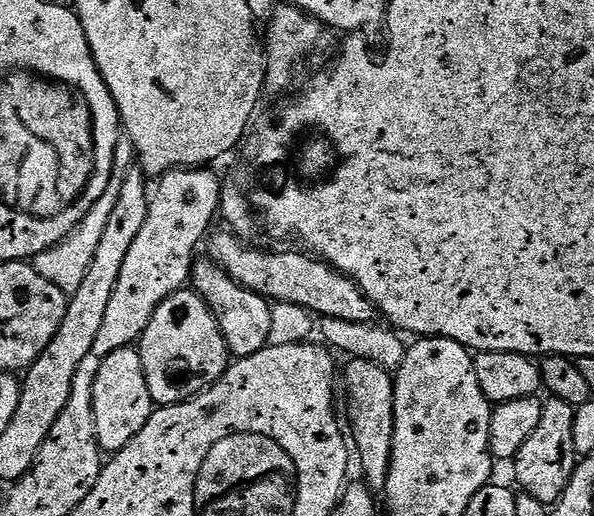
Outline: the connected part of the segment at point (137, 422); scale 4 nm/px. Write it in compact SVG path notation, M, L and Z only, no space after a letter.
M135 346L114 349L114 353L102 361L102 369L98 369L94 381L94 425L101 452L115 453L130 445L130 441L138 437L142 425L150 421L153 410L139 350Z

